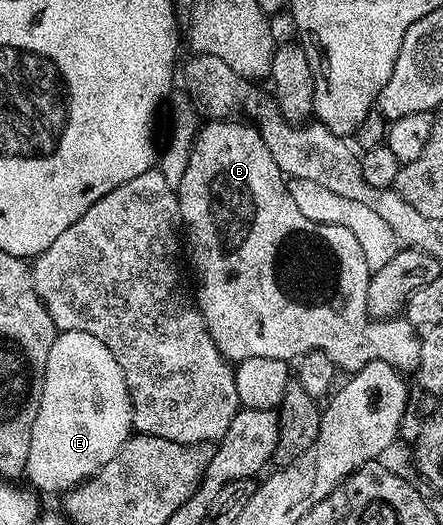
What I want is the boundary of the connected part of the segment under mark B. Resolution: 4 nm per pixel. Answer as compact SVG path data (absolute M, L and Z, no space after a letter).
M209 120L206 123L206 126L204 123L198 129L197 137L193 140L191 156L187 160L187 172L183 172L183 180L179 180L175 189L183 234L187 239L189 262L193 265L194 272L197 273L195 301L207 324L207 332L211 336L211 340L215 340L222 356L231 364L251 360L251 356L271 356L275 360L289 362L312 350L324 350L327 356L331 356L333 365L337 367L338 371L344 372L346 375L354 374L369 362L386 362L402 372L416 371L421 351L421 334L418 327L413 326L404 316L374 318L369 313L367 288L371 272L367 268L367 256L363 256L363 247L359 245L359 240L355 240L355 236L351 236L351 232L347 232L347 228L307 220L307 216L303 216L303 212L299 212L299 207L291 197L288 181L282 174L279 164L275 164L271 152L267 152L267 144L263 144L263 136L257 131L256 126L245 120Z

